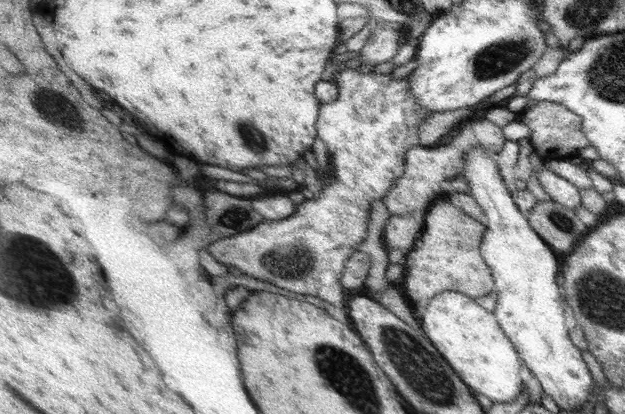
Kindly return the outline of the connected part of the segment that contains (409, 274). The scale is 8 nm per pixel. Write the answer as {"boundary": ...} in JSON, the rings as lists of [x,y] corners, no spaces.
{"boundary":[[[437,200],[427,210],[424,231],[413,251],[408,253],[405,278],[401,281],[404,293],[418,315],[423,315],[429,301],[444,291],[458,291],[477,300],[496,289],[492,267],[489,267],[482,255],[482,243],[487,227],[477,221],[477,218],[465,214],[463,209],[456,207],[450,200]]]}

